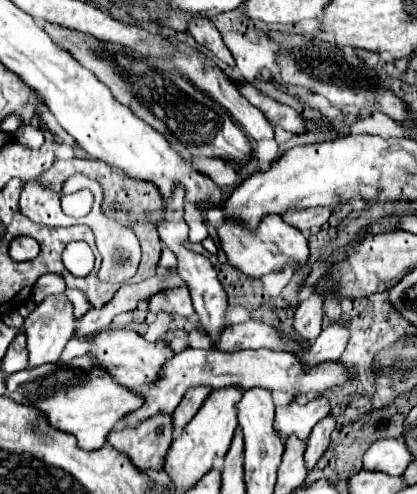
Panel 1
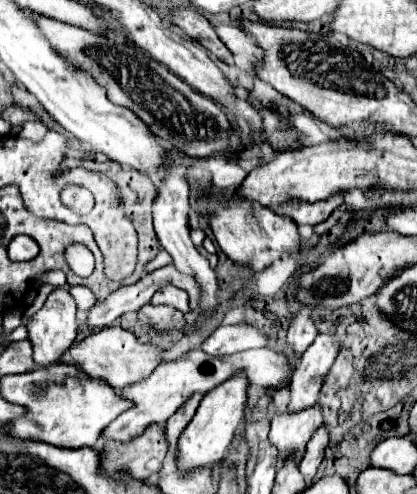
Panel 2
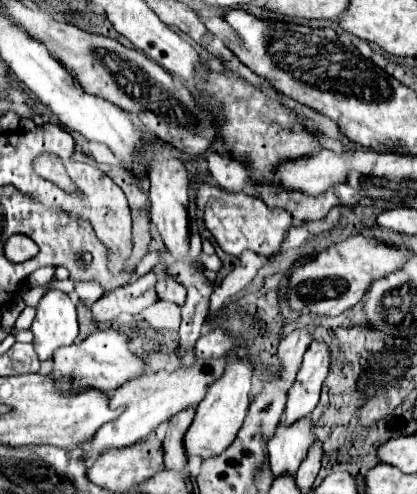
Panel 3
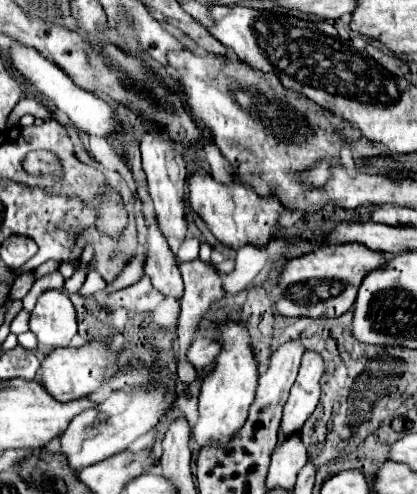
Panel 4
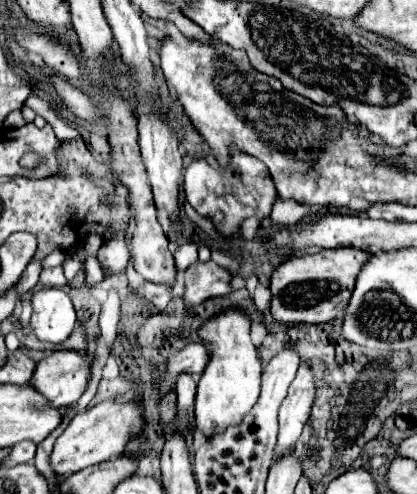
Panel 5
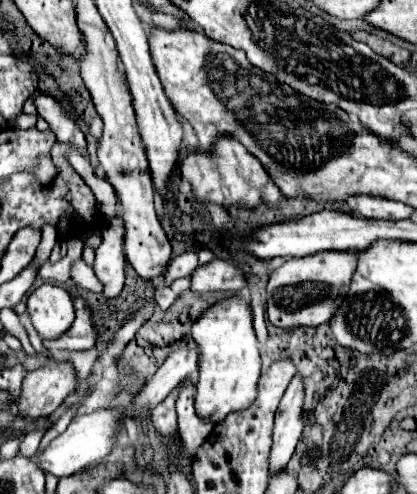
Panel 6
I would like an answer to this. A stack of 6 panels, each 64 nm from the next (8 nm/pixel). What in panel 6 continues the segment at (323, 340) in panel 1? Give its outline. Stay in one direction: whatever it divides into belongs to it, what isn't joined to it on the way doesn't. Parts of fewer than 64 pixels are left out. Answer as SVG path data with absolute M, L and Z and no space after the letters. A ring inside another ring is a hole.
M294 376L284 392L284 398L276 410L276 422L272 432L272 450L268 454L270 476L284 472L290 456L302 434L302 398L304 388L300 376Z

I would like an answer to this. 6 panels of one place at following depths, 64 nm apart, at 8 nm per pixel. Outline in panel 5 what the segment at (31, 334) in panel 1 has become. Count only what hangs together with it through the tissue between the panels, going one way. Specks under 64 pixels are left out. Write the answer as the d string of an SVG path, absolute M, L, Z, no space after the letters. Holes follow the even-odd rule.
M42 288L32 294L30 326L42 342L60 344L76 326L76 312L70 296L62 288Z

